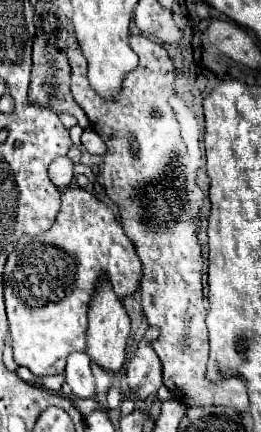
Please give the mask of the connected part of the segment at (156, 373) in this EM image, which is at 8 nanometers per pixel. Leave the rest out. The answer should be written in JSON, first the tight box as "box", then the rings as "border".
{"box":[126,327,162,399],"border":[[[150,327],[126,367],[130,391],[136,395],[136,399],[148,399],[162,385],[162,365],[154,349],[150,349],[152,339],[158,339],[158,335],[158,327]]]}

